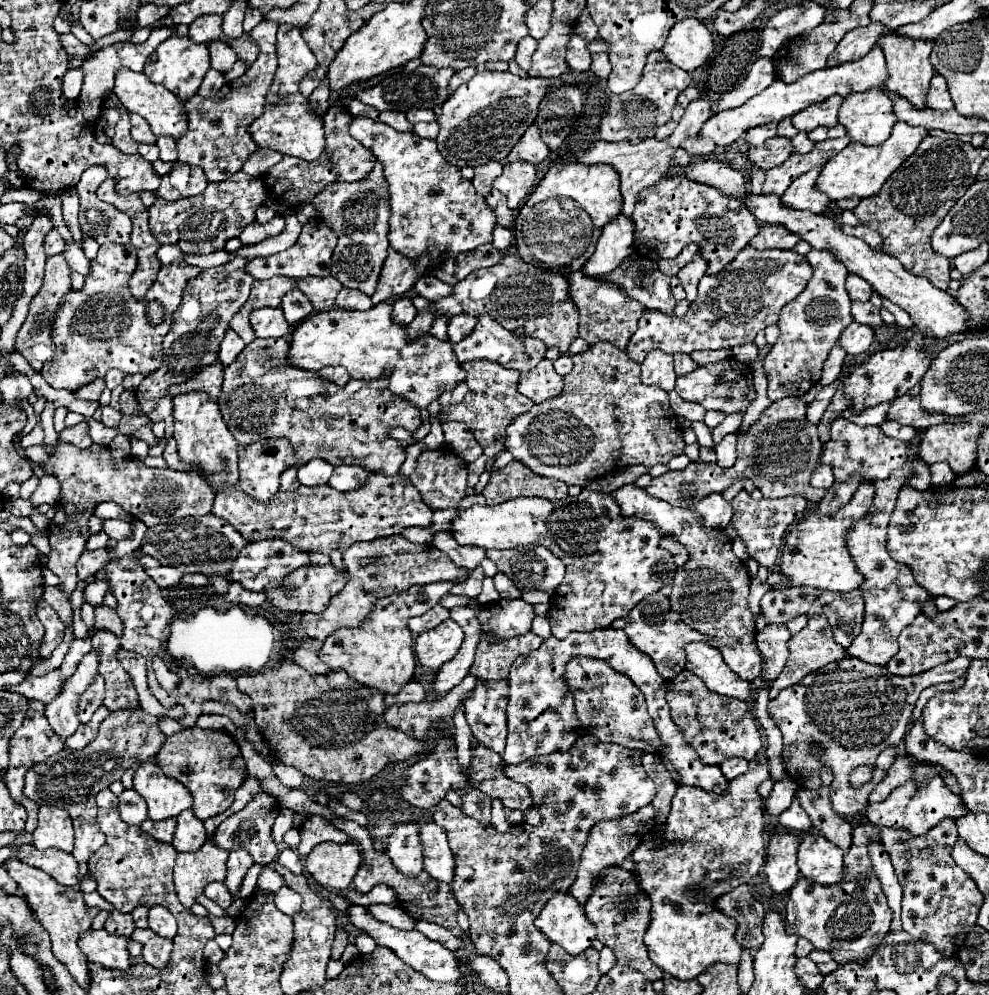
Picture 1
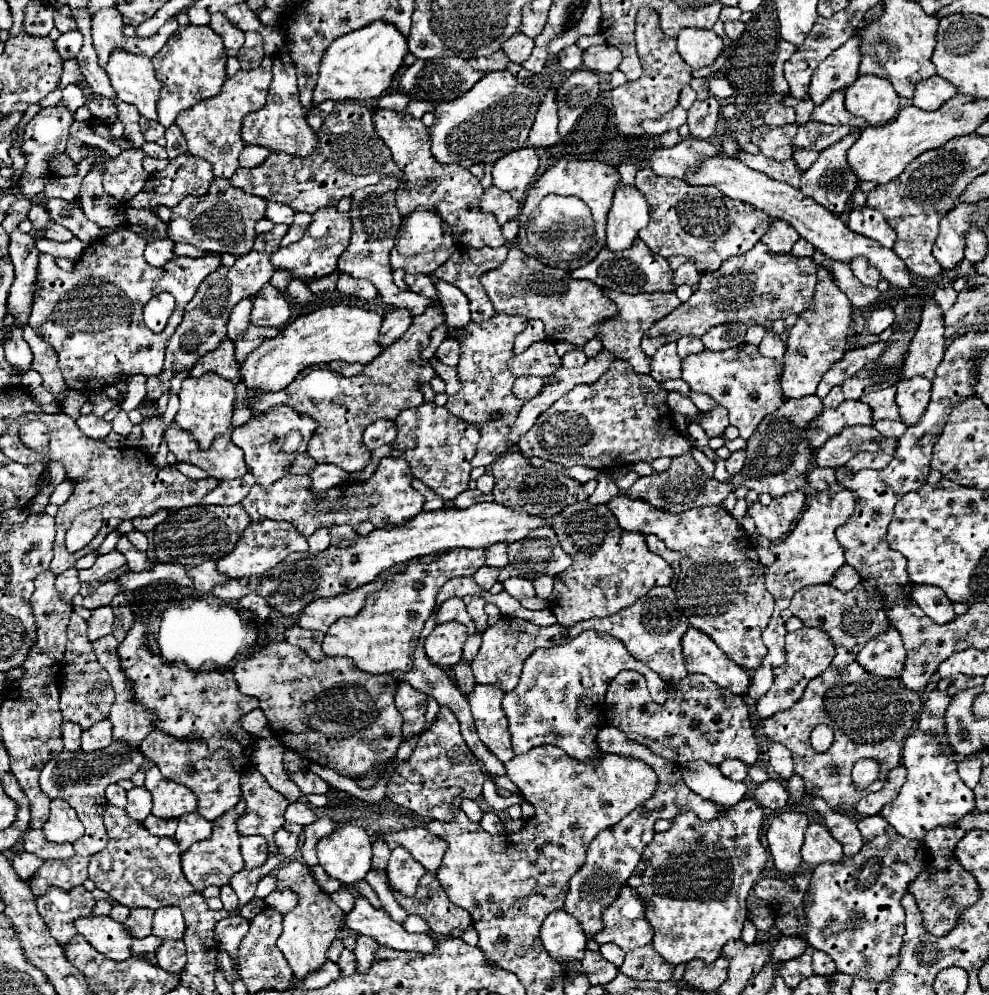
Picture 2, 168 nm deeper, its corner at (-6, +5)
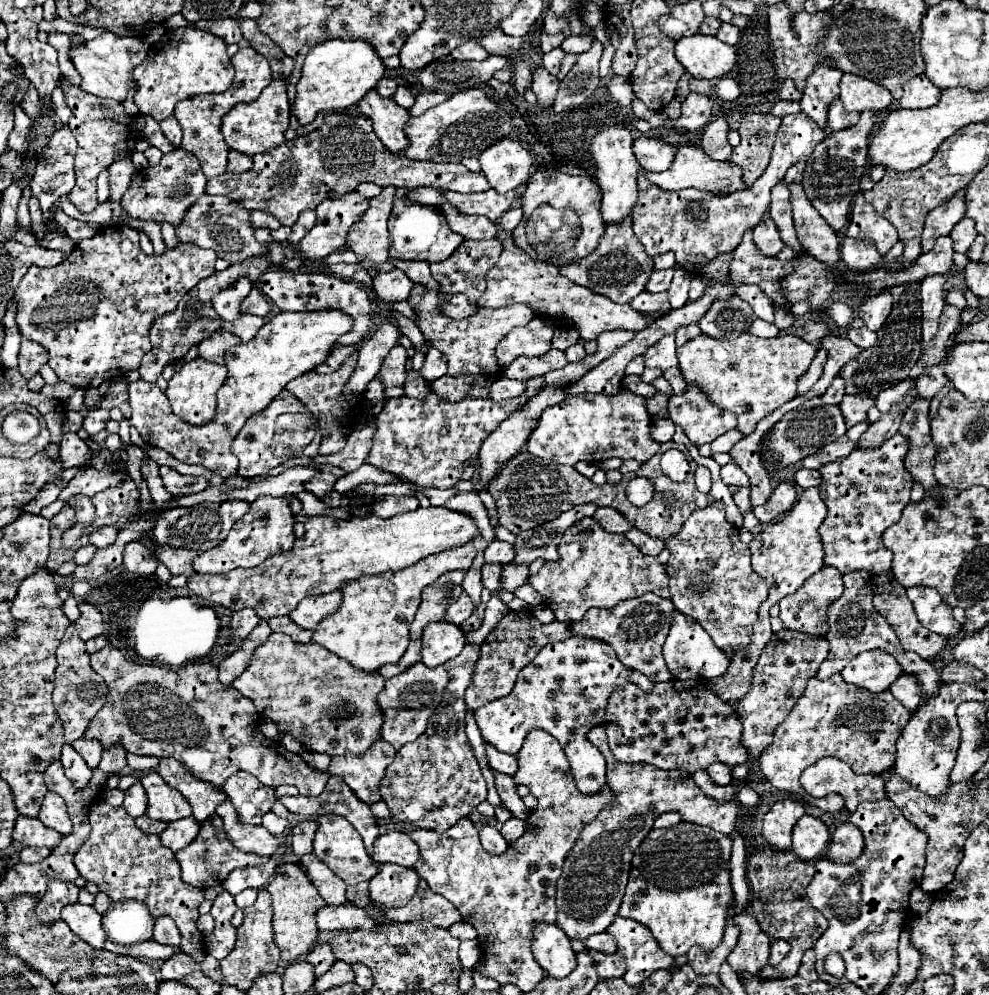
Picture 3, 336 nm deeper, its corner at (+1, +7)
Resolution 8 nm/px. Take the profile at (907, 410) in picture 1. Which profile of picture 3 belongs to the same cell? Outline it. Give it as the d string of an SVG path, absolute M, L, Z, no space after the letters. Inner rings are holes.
M845 396L843 402L839 404L841 412L845 414L847 426L855 426L859 422L867 420L867 410L875 406L875 398L861 398L861 396Z

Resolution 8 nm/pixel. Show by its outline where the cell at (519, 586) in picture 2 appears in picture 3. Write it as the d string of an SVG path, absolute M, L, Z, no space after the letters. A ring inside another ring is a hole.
M525 582L525 584L523 584L521 588L517 588L513 594L515 594L517 598L521 598L523 602L531 604L531 606L539 606L539 604L543 604L543 598L541 598L541 594L537 594L529 582Z

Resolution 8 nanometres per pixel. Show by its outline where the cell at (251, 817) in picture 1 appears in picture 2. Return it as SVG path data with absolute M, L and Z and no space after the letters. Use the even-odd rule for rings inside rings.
M258 770L242 772L240 788L242 798L246 800L246 810L238 818L238 832L242 836L264 836L268 840L270 854L276 852L274 832L284 824L284 810L288 800L276 792Z

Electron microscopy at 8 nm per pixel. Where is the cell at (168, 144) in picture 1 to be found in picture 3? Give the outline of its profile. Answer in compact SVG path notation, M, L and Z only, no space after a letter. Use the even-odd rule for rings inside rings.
M173 116L161 122L161 130L163 130L165 138L169 138L169 142L173 144L173 148L181 146L181 126L179 126L179 122Z

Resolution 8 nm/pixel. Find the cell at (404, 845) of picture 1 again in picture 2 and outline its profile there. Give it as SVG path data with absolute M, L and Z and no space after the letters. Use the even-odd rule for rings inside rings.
M396 848L390 854L388 860L388 886L392 892L400 892L404 896L414 896L416 888L418 888L418 880L424 874L424 866L416 864L412 860L412 856L408 856L408 852L404 852L404 848Z

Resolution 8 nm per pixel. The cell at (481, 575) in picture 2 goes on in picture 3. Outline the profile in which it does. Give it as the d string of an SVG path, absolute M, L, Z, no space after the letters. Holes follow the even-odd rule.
M483 564L483 578L481 578L483 586L493 592L497 588L499 574L501 574L501 566L499 564Z

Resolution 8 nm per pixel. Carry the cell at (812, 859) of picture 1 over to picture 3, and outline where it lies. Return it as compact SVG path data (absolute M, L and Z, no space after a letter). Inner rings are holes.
M805 814L793 828L793 852L801 860L815 860L825 854L829 846L827 826L809 814Z

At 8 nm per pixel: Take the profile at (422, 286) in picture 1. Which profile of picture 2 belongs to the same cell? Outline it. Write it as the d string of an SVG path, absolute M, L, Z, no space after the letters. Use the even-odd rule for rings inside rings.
M406 274L404 276L404 282L406 282L408 290L412 290L416 294L422 294L422 296L428 296L428 298L434 298L436 296L434 284L424 274Z

